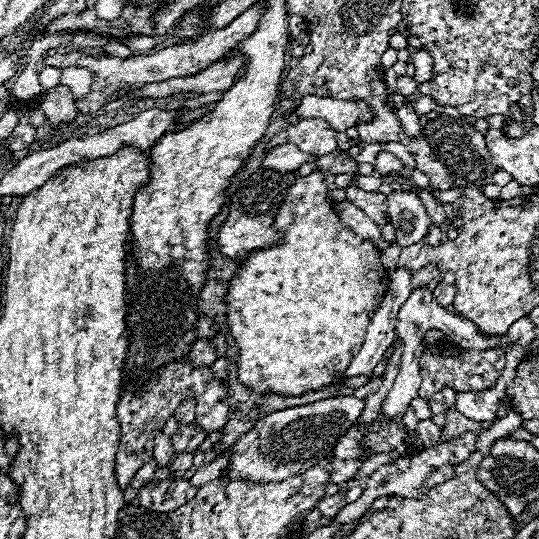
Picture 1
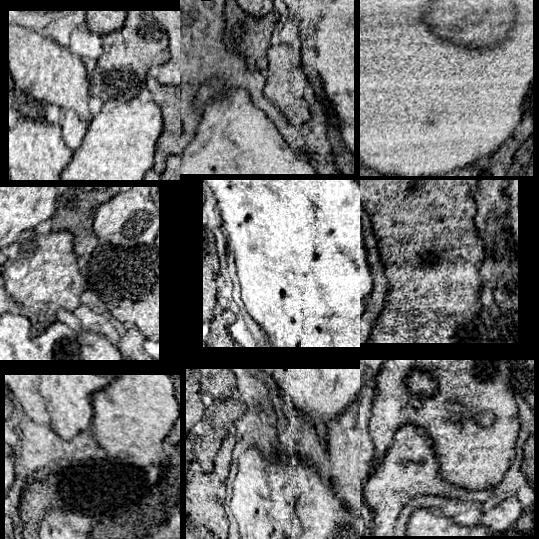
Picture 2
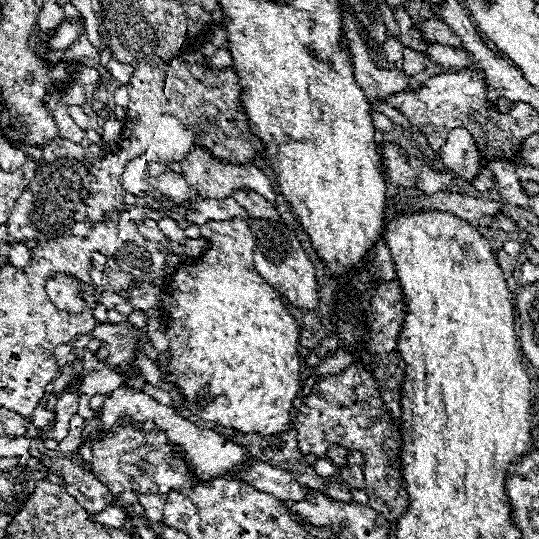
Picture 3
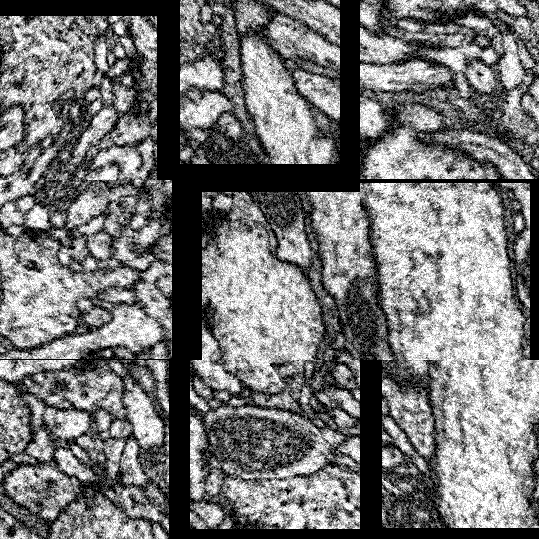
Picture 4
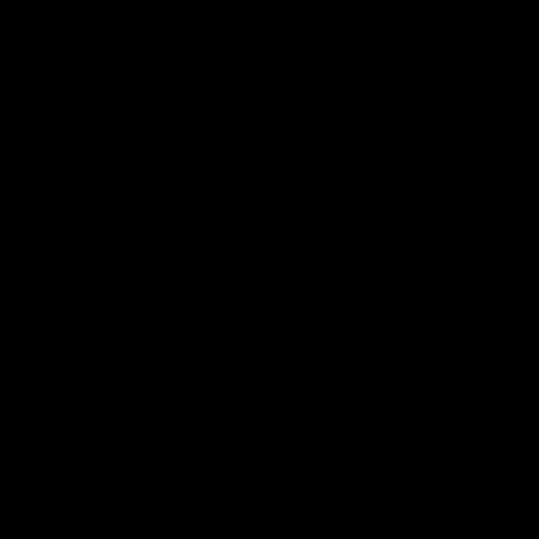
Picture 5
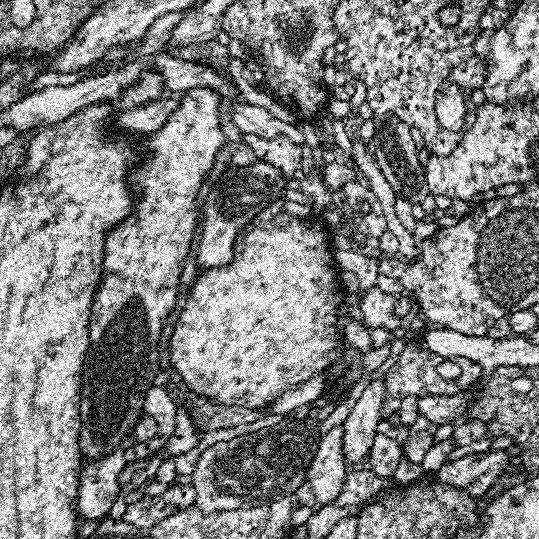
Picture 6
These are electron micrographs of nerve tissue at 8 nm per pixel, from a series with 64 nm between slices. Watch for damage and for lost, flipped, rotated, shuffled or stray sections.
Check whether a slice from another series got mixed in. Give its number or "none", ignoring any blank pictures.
2

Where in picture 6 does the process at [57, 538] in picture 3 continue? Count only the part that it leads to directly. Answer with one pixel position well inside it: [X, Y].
[427, 511]

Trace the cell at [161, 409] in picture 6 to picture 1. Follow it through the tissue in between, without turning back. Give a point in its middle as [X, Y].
[202, 352]

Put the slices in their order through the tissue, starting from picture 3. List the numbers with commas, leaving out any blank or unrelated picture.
3, 1, 4, 6

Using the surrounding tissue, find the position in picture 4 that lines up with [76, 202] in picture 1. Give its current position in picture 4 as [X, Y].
[438, 200]

